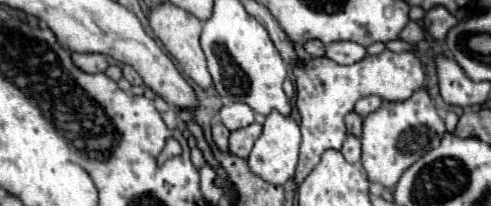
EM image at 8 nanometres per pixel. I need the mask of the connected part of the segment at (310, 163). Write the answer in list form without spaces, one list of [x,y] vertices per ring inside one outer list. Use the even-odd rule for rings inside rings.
[[[383,50],[377,56],[365,56],[363,60],[355,62],[355,64],[349,64],[349,66],[341,66],[341,64],[329,60],[329,58],[311,58],[311,60],[305,62],[303,68],[293,66],[293,74],[295,74],[295,86],[297,86],[297,110],[301,114],[301,134],[303,134],[299,164],[297,164],[297,172],[295,172],[295,182],[297,184],[301,184],[307,178],[307,174],[319,164],[325,150],[329,150],[329,148],[339,150],[341,148],[343,140],[347,138],[347,128],[345,128],[343,118],[345,118],[347,112],[353,110],[353,106],[359,98],[369,96],[369,94],[377,94],[377,96],[381,96],[383,100],[389,100],[389,102],[403,102],[417,88],[425,86],[423,66],[413,52]]]

